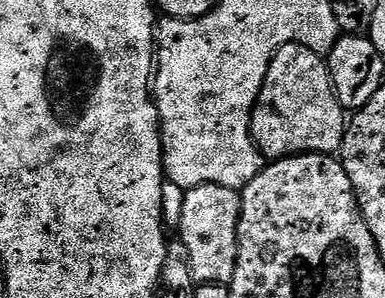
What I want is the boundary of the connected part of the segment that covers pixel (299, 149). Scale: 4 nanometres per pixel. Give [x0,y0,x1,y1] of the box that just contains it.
[251,42,347,160]

